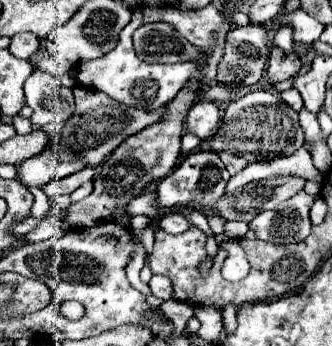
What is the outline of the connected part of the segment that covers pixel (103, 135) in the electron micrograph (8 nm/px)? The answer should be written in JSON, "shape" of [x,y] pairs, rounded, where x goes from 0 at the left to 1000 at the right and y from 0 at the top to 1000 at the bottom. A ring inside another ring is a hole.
{"shape":[[[220,254],[220,272],[226,272],[226,324],[202,347],[190,382],[160,399],[160,416],[148,416],[130,445],[75,462],[63,486],[51,486],[69,532],[123,543],[166,514],[214,509],[262,480],[286,486],[395,387],[413,387],[419,376],[491,341],[491,312],[467,324],[389,312],[377,301],[352,301],[352,289],[334,289],[310,266],[274,254]]]}

